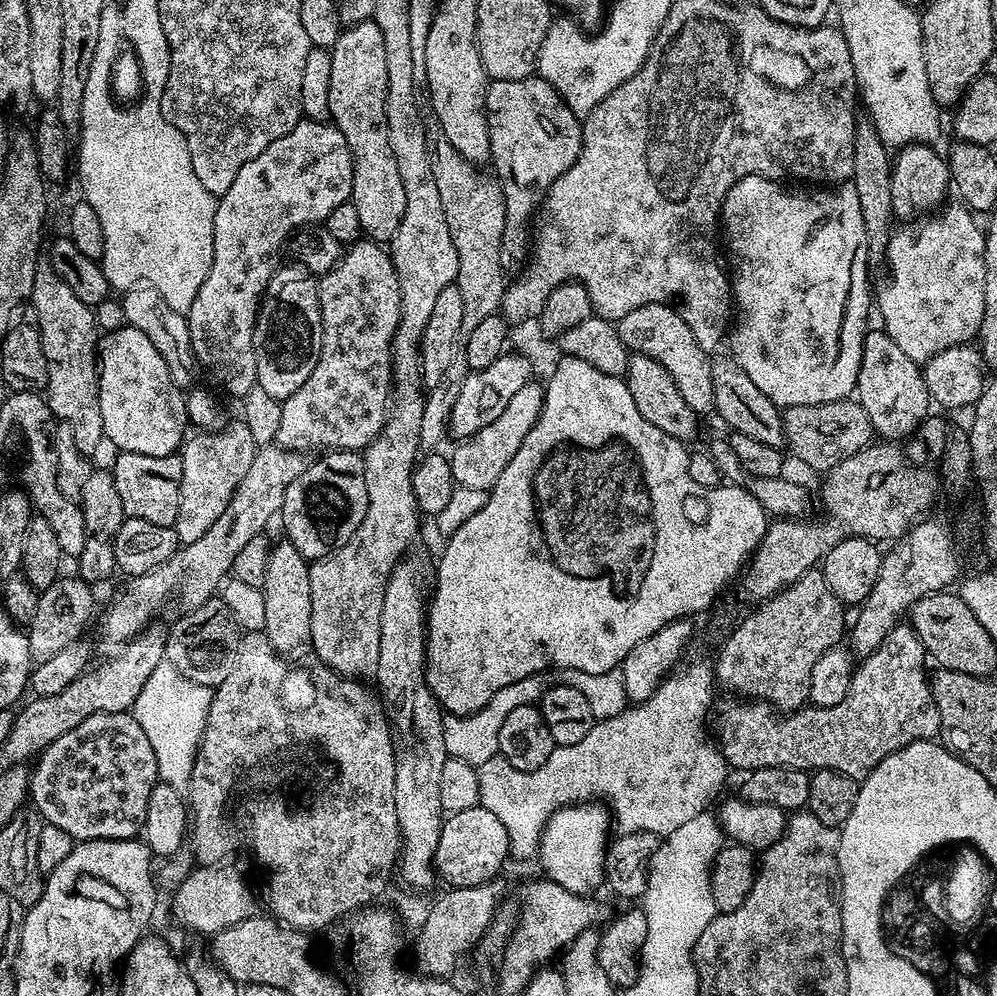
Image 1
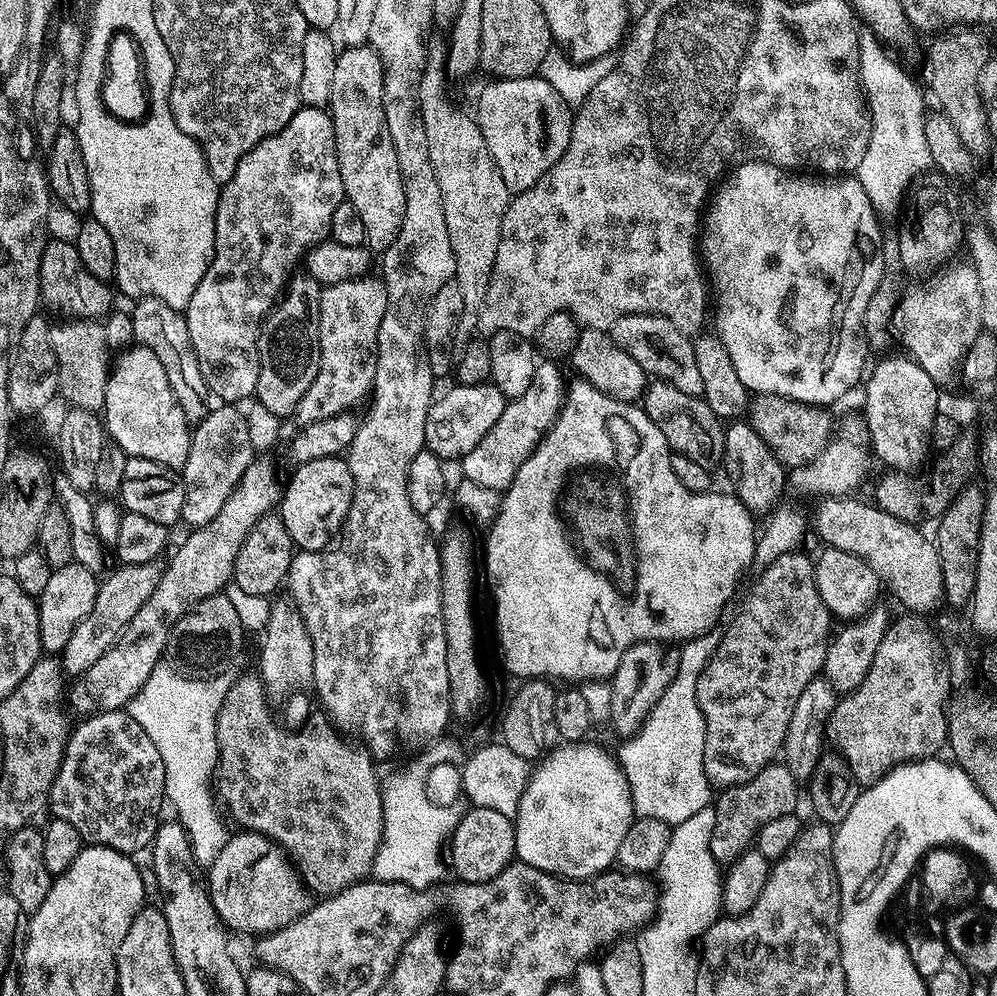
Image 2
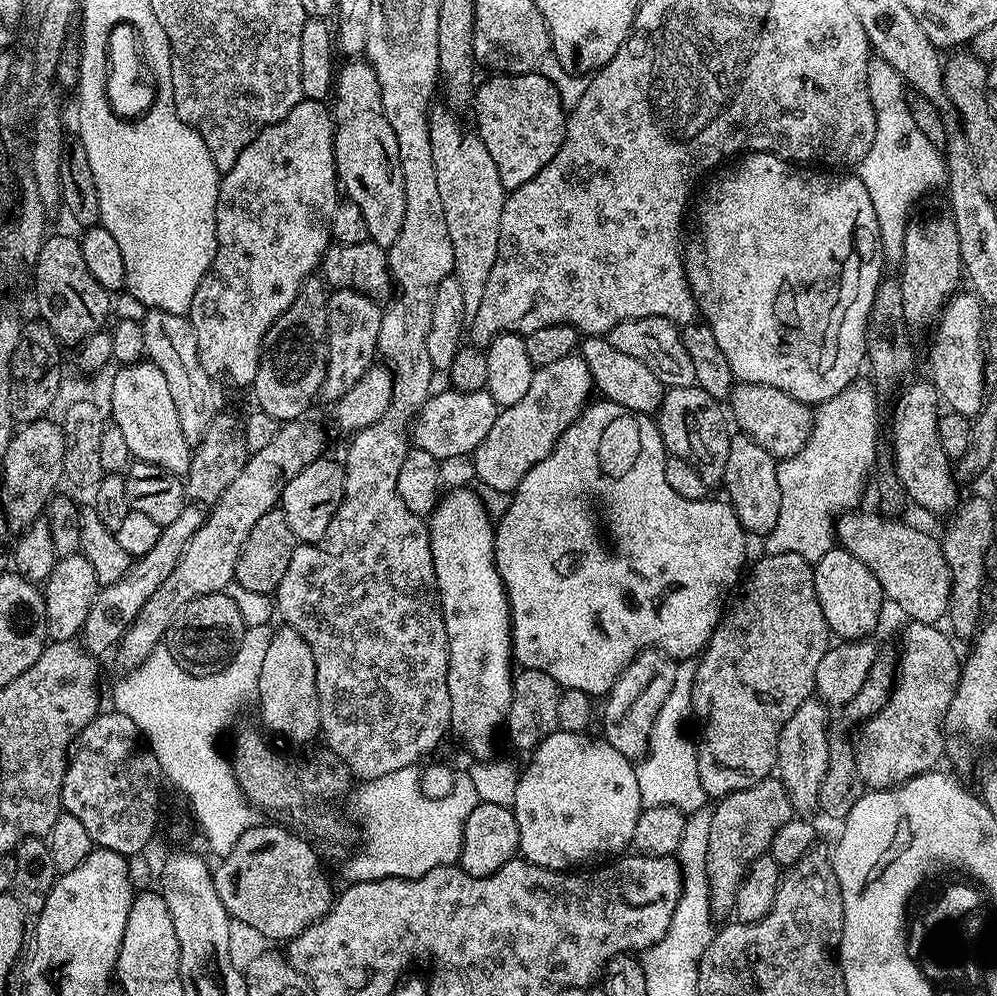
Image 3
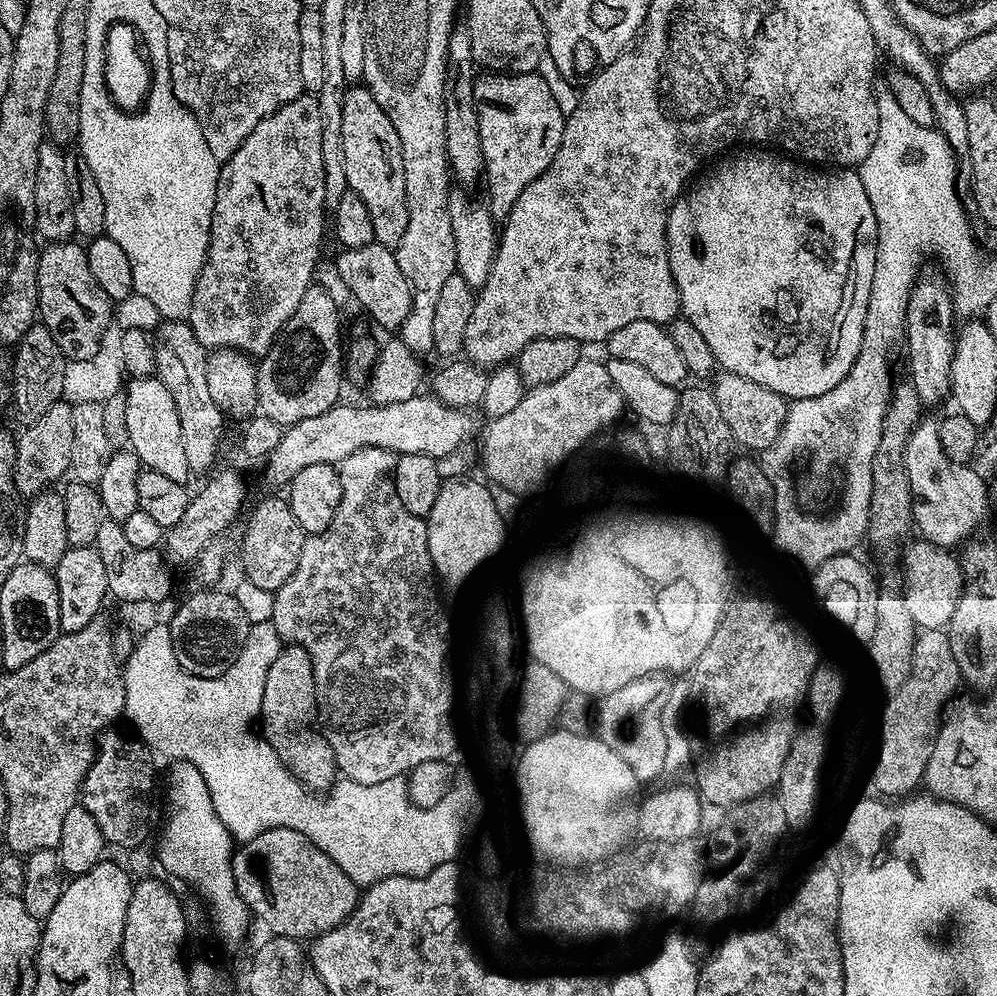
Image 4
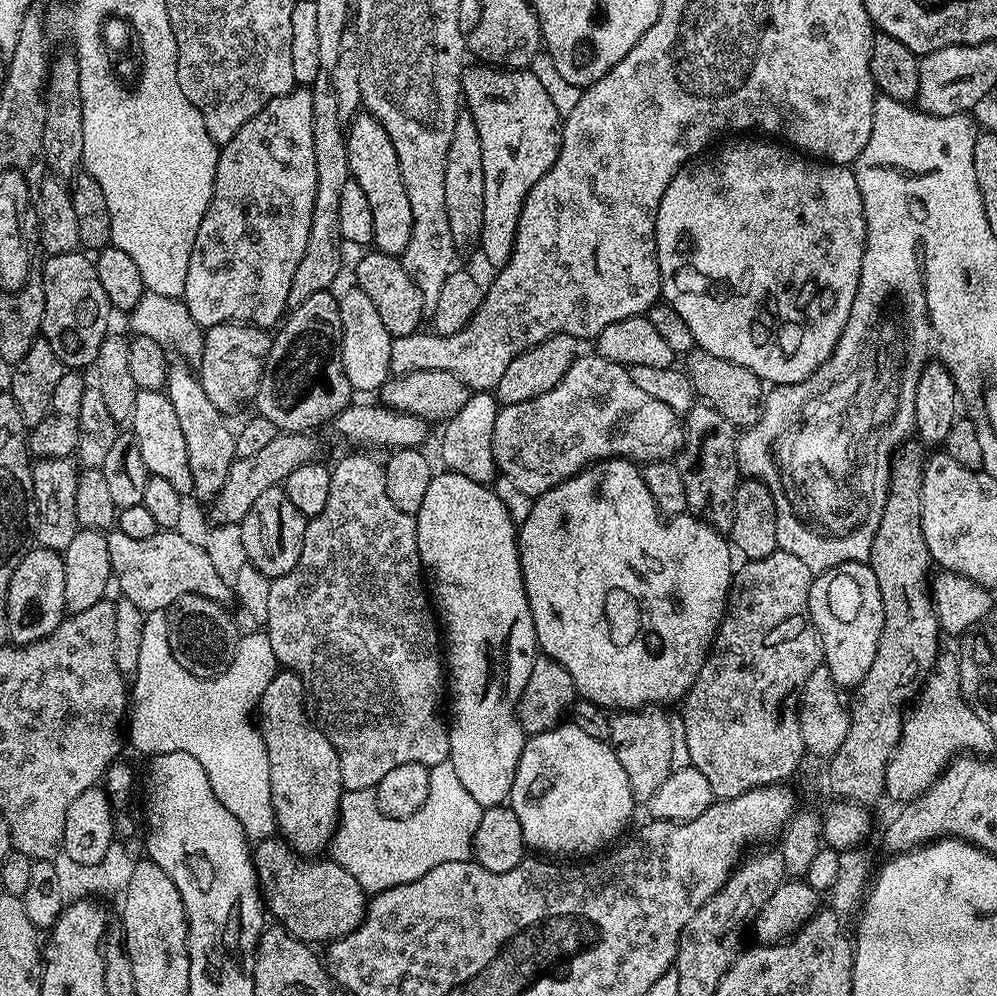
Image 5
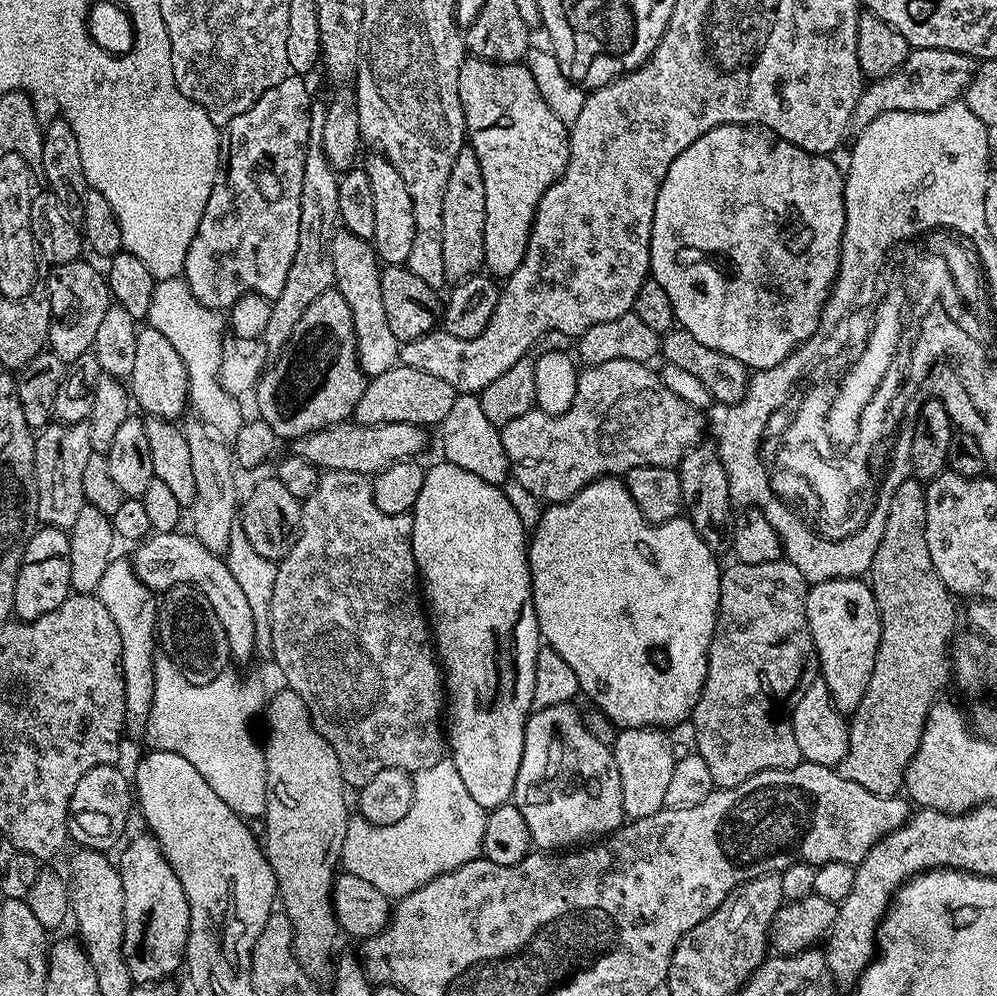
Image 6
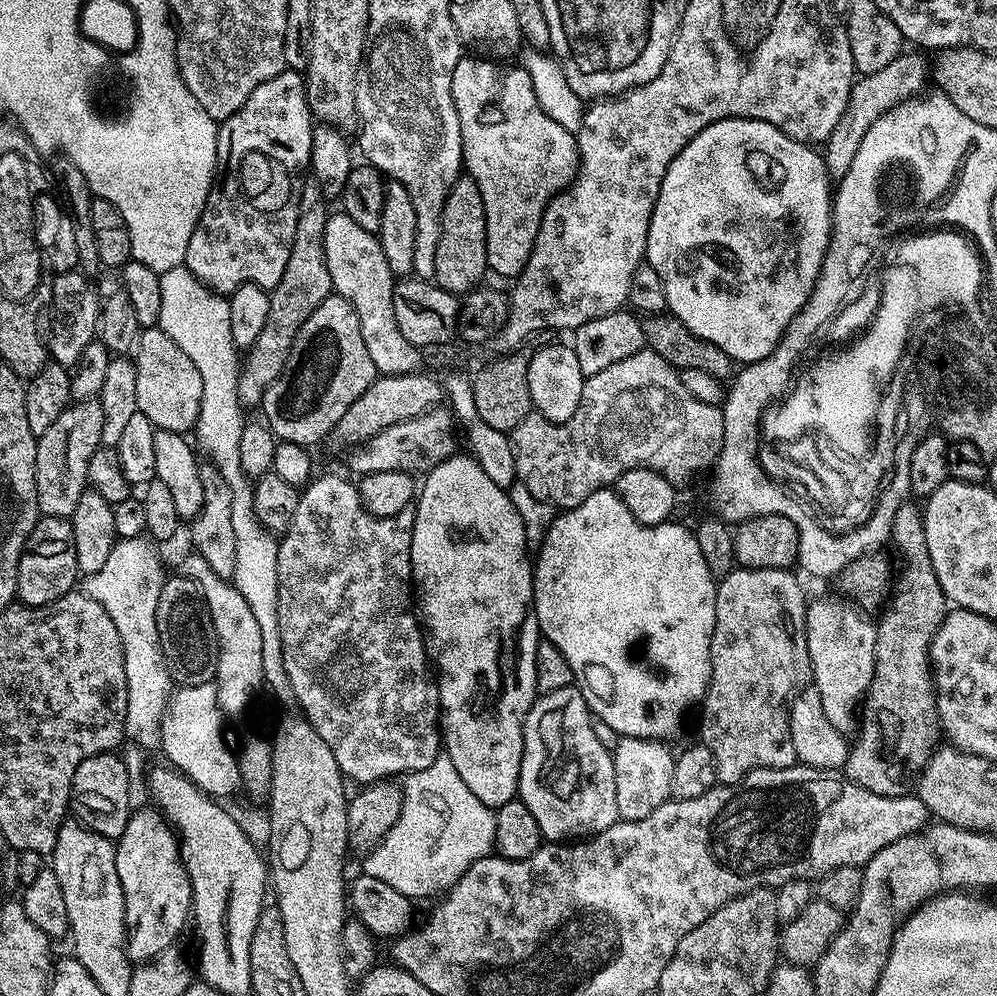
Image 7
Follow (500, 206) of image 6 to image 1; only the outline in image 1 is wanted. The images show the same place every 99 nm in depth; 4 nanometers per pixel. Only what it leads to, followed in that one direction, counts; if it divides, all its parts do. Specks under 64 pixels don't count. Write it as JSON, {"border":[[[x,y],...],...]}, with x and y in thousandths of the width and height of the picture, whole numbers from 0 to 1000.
{"border":[[[538,74],[523,80],[494,80],[485,97],[493,152],[491,165],[497,168],[495,177],[506,196],[508,223],[515,230],[522,229],[537,218],[556,182],[576,167],[584,147],[584,120],[568,106],[556,86]]]}

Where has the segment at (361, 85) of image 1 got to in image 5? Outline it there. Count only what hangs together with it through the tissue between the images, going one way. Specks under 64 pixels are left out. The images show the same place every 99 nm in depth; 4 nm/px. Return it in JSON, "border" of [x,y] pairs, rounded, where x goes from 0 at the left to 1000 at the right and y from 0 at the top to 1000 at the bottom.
{"border":[[[362,111],[348,126],[347,144],[351,163],[349,176],[363,187],[367,200],[371,202],[376,252],[404,258],[411,235],[415,232],[415,215],[411,212],[411,199],[407,199],[407,187],[403,183],[401,160],[395,152],[395,143],[391,143],[391,135],[387,135],[385,128],[370,112]]]}

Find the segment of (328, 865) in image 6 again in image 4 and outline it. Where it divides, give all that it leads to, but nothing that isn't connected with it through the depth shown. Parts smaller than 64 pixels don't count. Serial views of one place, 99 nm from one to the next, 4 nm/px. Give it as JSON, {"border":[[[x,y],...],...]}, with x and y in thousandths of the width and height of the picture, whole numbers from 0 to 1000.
{"border":[[[298,647],[282,650],[268,674],[259,727],[265,730],[265,742],[277,754],[277,760],[285,766],[289,776],[310,793],[325,793],[337,786],[339,772],[331,749],[315,726],[316,713],[315,673],[307,653]]]}

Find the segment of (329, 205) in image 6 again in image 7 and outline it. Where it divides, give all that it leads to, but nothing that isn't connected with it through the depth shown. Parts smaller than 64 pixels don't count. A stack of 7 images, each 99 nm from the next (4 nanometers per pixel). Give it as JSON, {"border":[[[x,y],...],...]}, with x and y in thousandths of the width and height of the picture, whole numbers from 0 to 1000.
{"border":[[[306,184],[299,211],[299,227],[295,231],[295,243],[291,247],[291,263],[287,263],[287,271],[283,274],[283,283],[272,290],[270,314],[263,333],[251,349],[248,350],[241,366],[241,379],[237,392],[242,407],[251,412],[264,403],[267,392],[280,380],[287,367],[287,359],[293,350],[299,331],[303,331],[303,323],[319,311],[319,307],[329,297],[334,296],[331,273],[328,270],[327,255],[324,251],[324,236],[331,216],[327,198],[321,194],[316,184]]]}

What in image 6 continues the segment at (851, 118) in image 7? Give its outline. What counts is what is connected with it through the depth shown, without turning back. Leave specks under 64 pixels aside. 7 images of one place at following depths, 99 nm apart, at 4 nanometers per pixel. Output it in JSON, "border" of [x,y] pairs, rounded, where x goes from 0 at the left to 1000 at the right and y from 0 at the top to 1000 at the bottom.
{"border":[[[915,48],[902,72],[894,72],[889,78],[876,80],[864,91],[855,111],[856,130],[873,127],[877,118],[887,112],[936,112],[950,104],[958,104],[970,92],[980,61],[964,52],[944,48]]]}

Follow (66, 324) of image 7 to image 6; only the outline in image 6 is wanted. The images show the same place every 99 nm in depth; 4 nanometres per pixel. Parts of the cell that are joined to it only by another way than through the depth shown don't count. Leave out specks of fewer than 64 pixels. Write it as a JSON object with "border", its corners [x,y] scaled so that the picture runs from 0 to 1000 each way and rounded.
{"border":[[[81,259],[74,263],[57,265],[51,270],[52,274],[49,275],[48,281],[46,280],[48,298],[50,299],[50,315],[52,316],[47,348],[54,355],[58,355],[58,359],[62,359],[66,363],[74,363],[82,355],[92,352],[94,335],[98,335],[98,327],[102,323],[110,304],[110,294],[105,274],[101,270],[99,273],[94,266],[87,265],[86,261]]]}

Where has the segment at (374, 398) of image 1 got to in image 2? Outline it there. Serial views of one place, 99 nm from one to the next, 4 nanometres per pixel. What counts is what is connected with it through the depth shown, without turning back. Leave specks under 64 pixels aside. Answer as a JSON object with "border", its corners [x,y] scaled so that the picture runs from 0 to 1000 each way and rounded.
{"border":[[[366,275],[353,280],[344,281],[343,283],[328,286],[322,292],[320,301],[320,349],[321,349],[321,369],[319,378],[315,380],[315,384],[311,386],[311,392],[307,392],[307,396],[303,400],[303,404],[299,404],[295,418],[296,421],[301,421],[302,427],[314,426],[315,424],[323,423],[327,420],[346,417],[348,414],[354,413],[364,401],[365,403],[372,397],[372,392],[375,384],[375,376],[378,374],[378,339],[379,329],[382,327],[383,319],[389,311],[389,296],[387,295],[387,285],[380,278],[373,278],[373,275]]]}

